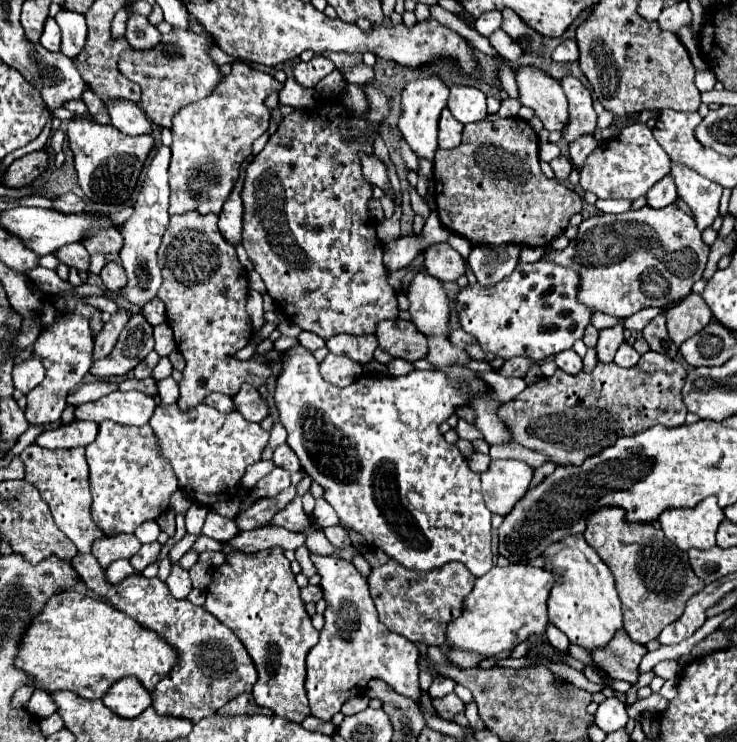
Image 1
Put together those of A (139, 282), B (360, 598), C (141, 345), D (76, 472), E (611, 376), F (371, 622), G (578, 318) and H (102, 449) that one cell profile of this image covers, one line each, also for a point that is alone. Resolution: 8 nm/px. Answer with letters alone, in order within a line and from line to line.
A
B F
C
D
E
G
H

